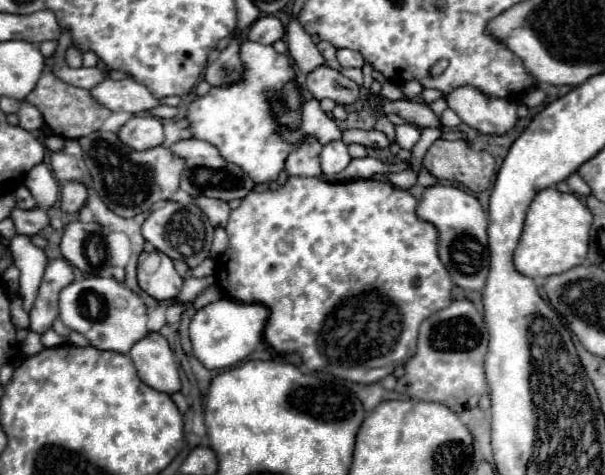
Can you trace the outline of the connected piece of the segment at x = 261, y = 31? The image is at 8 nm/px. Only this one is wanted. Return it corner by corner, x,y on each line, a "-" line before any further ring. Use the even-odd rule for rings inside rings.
261,16
247,32
247,40
255,40
259,44
273,44
285,36
283,22
275,16

